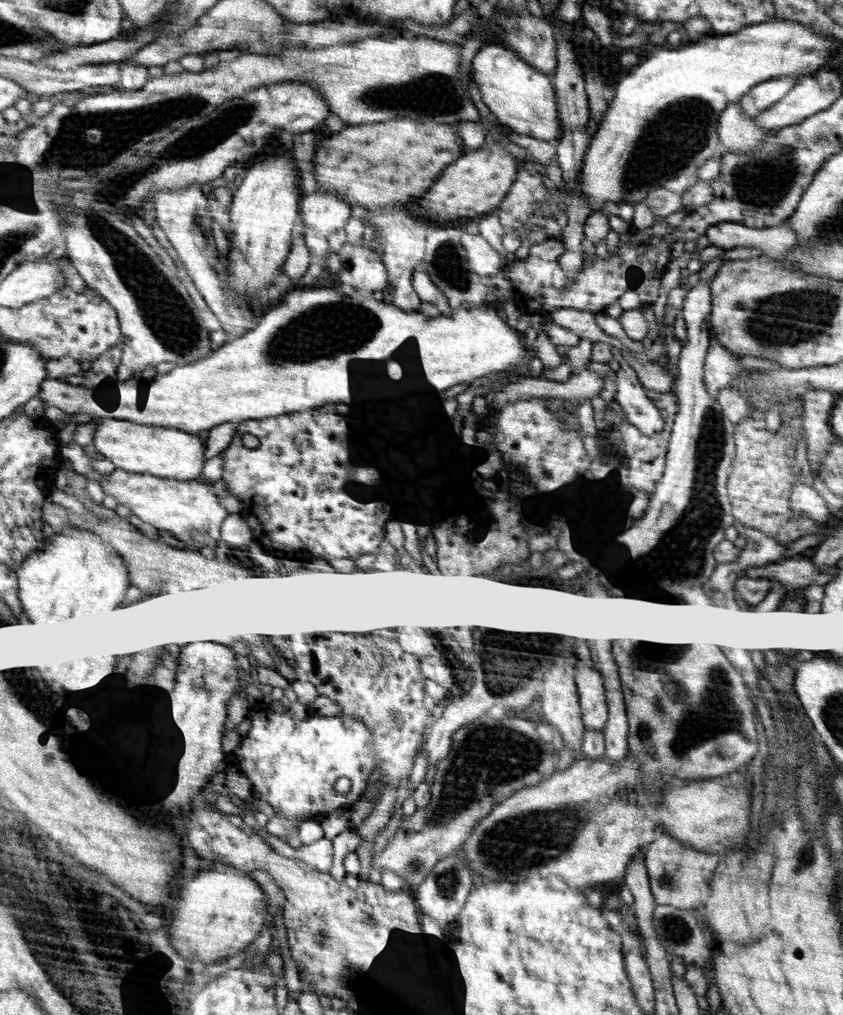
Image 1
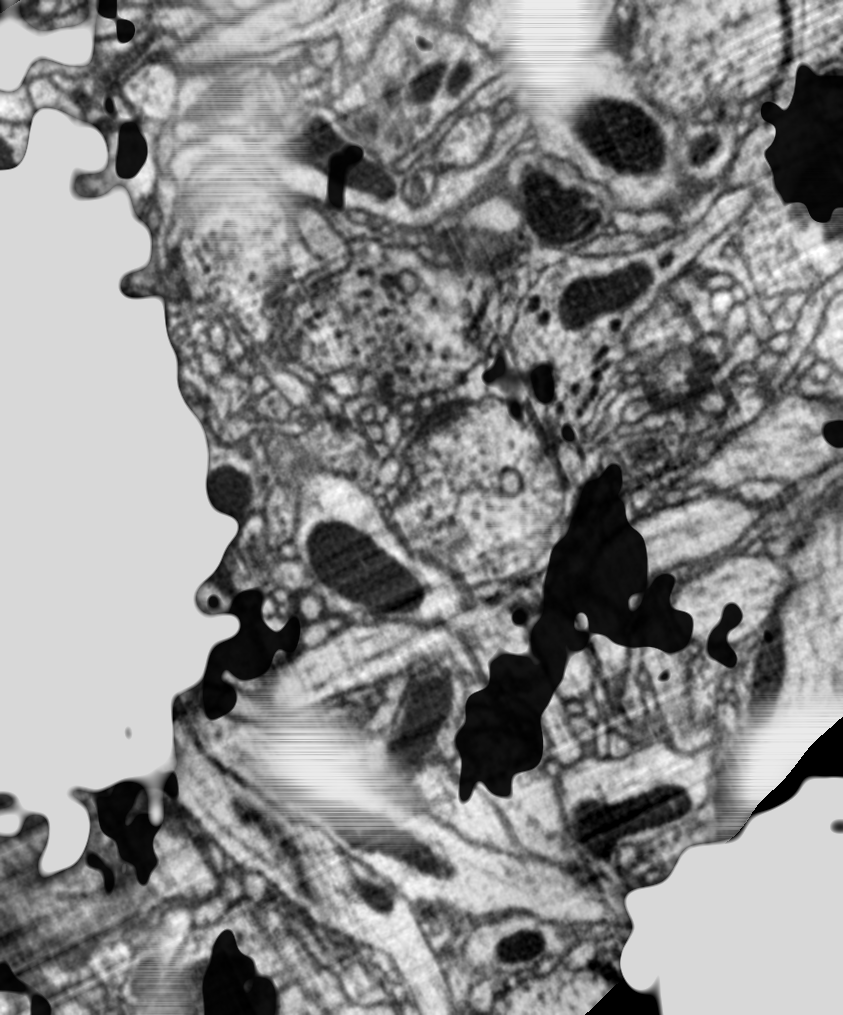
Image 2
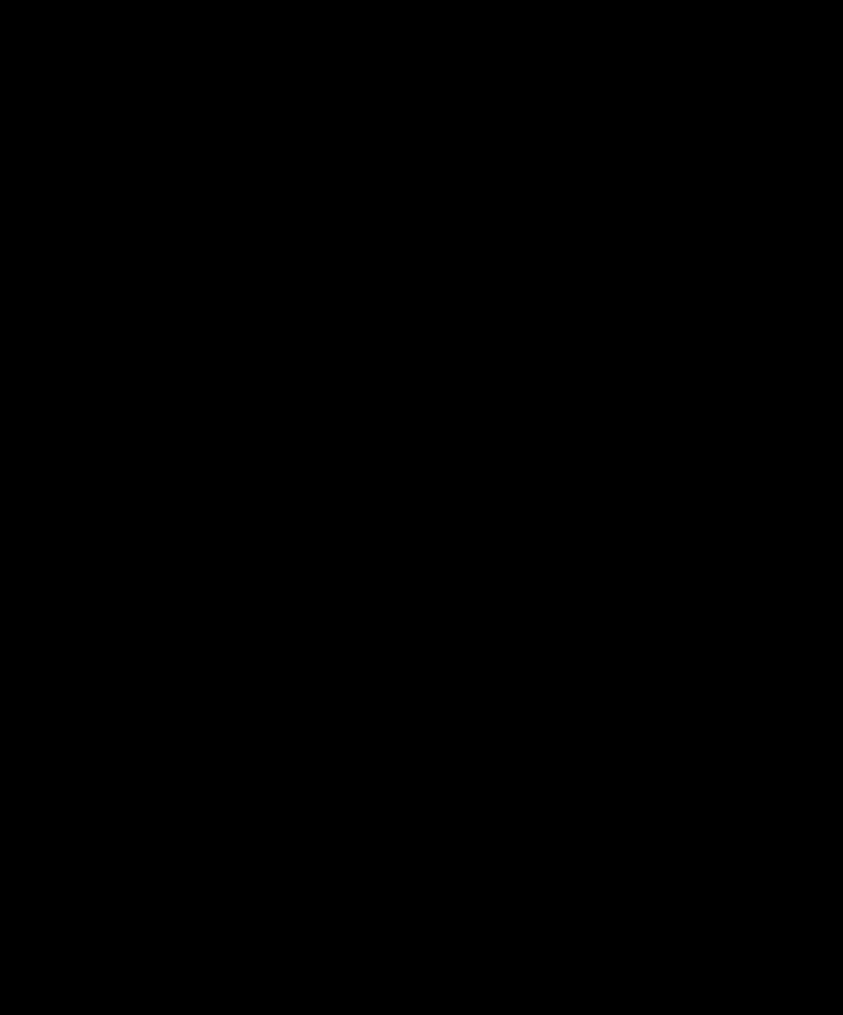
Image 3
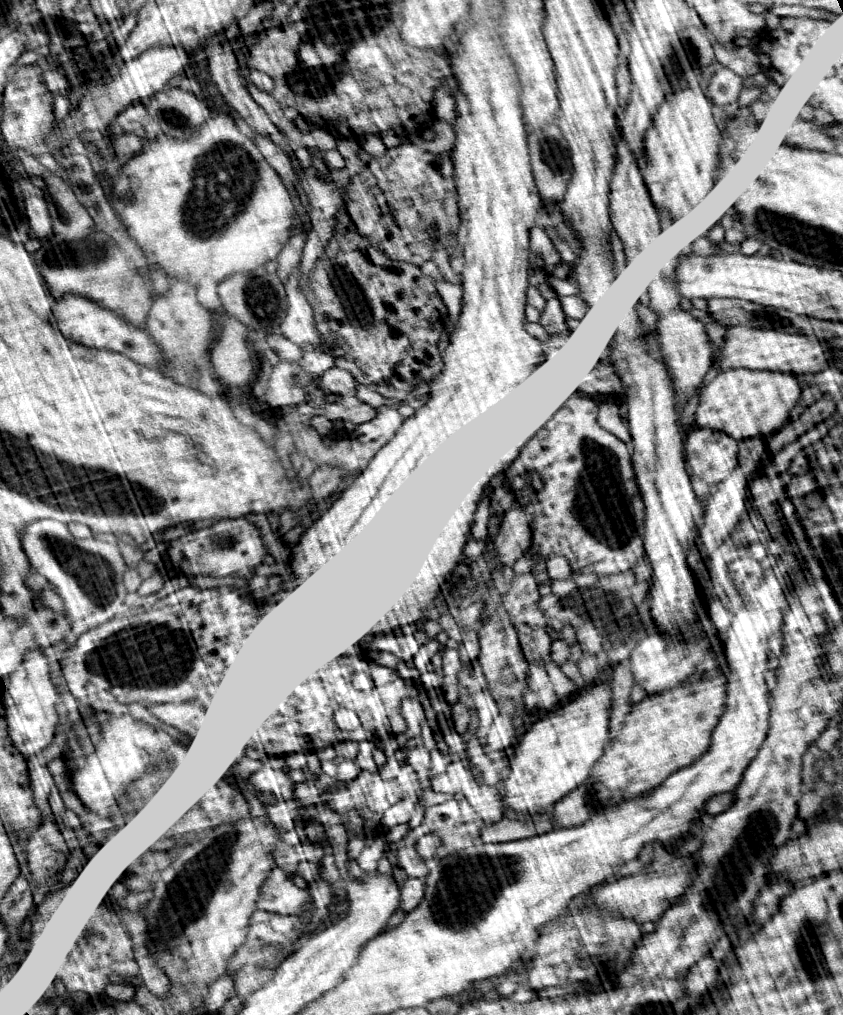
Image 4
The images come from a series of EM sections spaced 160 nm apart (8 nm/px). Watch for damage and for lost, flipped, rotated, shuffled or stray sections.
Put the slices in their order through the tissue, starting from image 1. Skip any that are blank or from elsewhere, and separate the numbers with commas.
1, 2, 4

